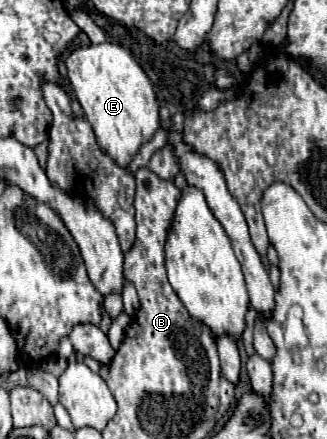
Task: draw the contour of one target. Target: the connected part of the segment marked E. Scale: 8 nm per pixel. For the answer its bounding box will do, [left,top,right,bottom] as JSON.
[64,43,160,167]

